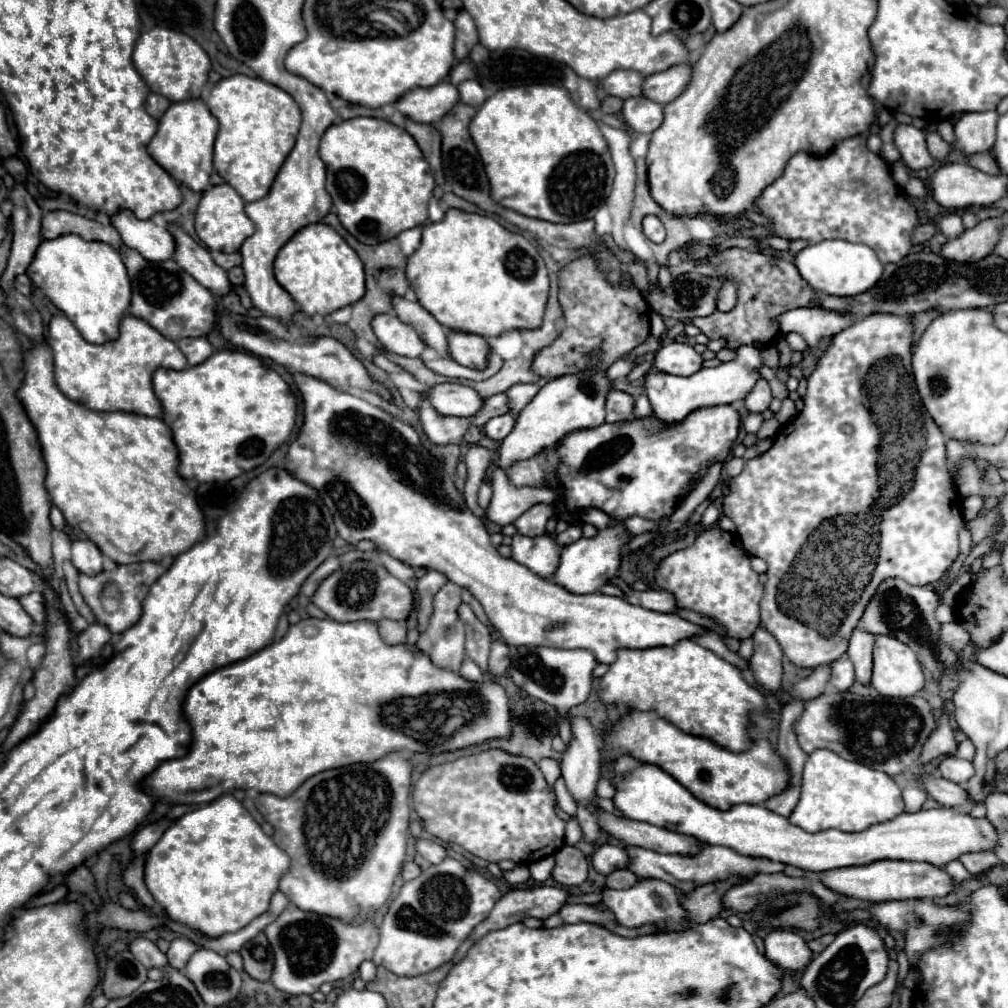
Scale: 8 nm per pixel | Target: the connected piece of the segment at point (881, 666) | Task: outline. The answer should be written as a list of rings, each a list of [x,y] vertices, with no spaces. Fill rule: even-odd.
[[[879,635],[873,651],[871,687],[883,697],[911,697],[925,685],[917,655],[899,639]]]

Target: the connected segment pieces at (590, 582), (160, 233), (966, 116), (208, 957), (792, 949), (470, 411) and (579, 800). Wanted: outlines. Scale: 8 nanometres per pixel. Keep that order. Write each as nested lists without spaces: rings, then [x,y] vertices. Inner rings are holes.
[[[619,521],[615,527],[607,527],[603,531],[599,531],[599,535],[595,539],[585,539],[581,537],[579,541],[567,545],[561,549],[561,557],[559,557],[559,567],[553,573],[553,581],[557,585],[561,585],[563,589],[575,593],[575,595],[585,595],[585,593],[597,593],[601,585],[605,585],[609,579],[615,577],[619,565],[621,565],[621,555],[619,549],[631,541],[631,537],[627,535],[625,525]]]
[[[119,209],[109,217],[109,223],[119,231],[121,241],[139,251],[145,259],[171,259],[175,251],[175,239],[167,227],[155,225],[151,219],[141,221],[129,209]]]
[[[997,111],[963,113],[955,123],[955,147],[965,155],[989,151],[995,143],[997,119]]]
[[[199,949],[189,959],[185,975],[195,983],[203,1001],[211,1007],[235,999],[241,991],[241,973],[233,969],[223,955],[211,949]]]
[[[775,929],[765,937],[765,951],[769,961],[777,963],[781,971],[789,973],[805,969],[813,959],[813,951],[807,947],[807,941],[795,931],[787,929]]]
[[[439,383],[429,389],[425,399],[441,413],[441,415],[455,415],[455,417],[469,417],[475,415],[483,399],[471,391],[471,387],[459,383]]]
[[[583,717],[571,719],[571,731],[573,731],[573,739],[571,739],[571,743],[565,749],[563,759],[561,759],[563,779],[567,783],[569,793],[573,795],[573,799],[577,803],[577,815],[575,817],[579,819],[583,839],[587,843],[595,843],[599,839],[599,835],[601,835],[601,827],[599,827],[599,811],[601,811],[601,807],[597,805],[597,793],[595,793],[597,779],[599,779],[599,773],[601,773],[601,757],[599,757],[599,743],[601,741],[595,735],[595,729],[591,727],[591,723],[587,719],[583,719]],[[589,807],[593,807],[593,811]]]

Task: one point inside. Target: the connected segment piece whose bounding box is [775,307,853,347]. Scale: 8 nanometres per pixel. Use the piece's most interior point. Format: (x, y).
(813, 324)

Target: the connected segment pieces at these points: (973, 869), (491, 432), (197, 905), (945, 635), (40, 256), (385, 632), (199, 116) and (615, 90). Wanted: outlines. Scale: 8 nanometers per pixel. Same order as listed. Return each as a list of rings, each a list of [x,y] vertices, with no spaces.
[[[977,851],[977,853],[963,853],[959,857],[959,861],[965,865],[965,869],[971,875],[979,875],[979,871],[987,871],[987,867],[993,867],[995,863],[999,863],[999,859],[995,857],[993,851]]]
[[[505,413],[505,415],[499,415],[499,417],[493,417],[489,419],[485,425],[483,425],[483,431],[489,439],[495,439],[495,441],[503,441],[515,427],[515,419],[511,413]]]
[[[223,795],[213,803],[193,809],[173,821],[159,843],[155,843],[155,847],[151,847],[151,851],[147,853],[143,877],[155,901],[167,911],[173,921],[179,921],[193,931],[201,931],[203,935],[219,937],[243,929],[255,917],[267,911],[269,899],[277,891],[279,879],[285,875],[287,867],[287,853],[263,833],[259,823],[233,795]]]
[[[947,623],[939,629],[939,643],[947,645],[951,651],[955,651],[959,655],[965,649],[965,645],[969,643],[969,635],[967,635],[967,631],[963,631],[963,627],[959,623]]]
[[[73,233],[49,241],[45,239],[37,247],[31,265],[27,267],[27,275],[51,299],[53,305],[73,321],[73,325],[79,329],[85,341],[105,343],[107,339],[117,339],[119,321],[127,313],[131,303],[131,283],[127,279],[127,269],[123,267],[123,259],[117,249],[101,241],[85,241]]]
[[[383,619],[377,623],[379,627],[379,635],[383,637],[385,643],[389,645],[399,645],[399,643],[405,643],[405,635],[407,635],[407,629],[405,629],[405,621],[391,621],[391,619]]]
[[[201,99],[171,103],[159,121],[159,129],[147,145],[147,151],[179,185],[185,185],[195,193],[203,193],[209,185],[209,175],[213,173],[213,141],[217,129],[217,119]]]
[[[629,69],[629,71],[613,71],[601,83],[609,95],[629,99],[629,97],[643,95],[643,89],[641,89],[643,81],[645,81],[645,77],[641,73]]]

